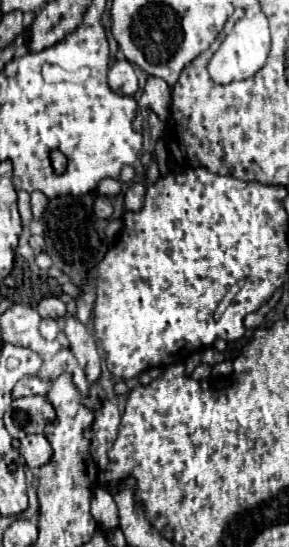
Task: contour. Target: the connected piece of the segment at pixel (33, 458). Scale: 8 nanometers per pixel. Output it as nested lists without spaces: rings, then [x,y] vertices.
[[[32,434],[32,436],[26,436],[22,440],[20,454],[24,456],[26,466],[40,468],[40,466],[50,462],[50,458],[52,458],[52,446],[50,446],[50,442],[46,440],[44,434]]]

